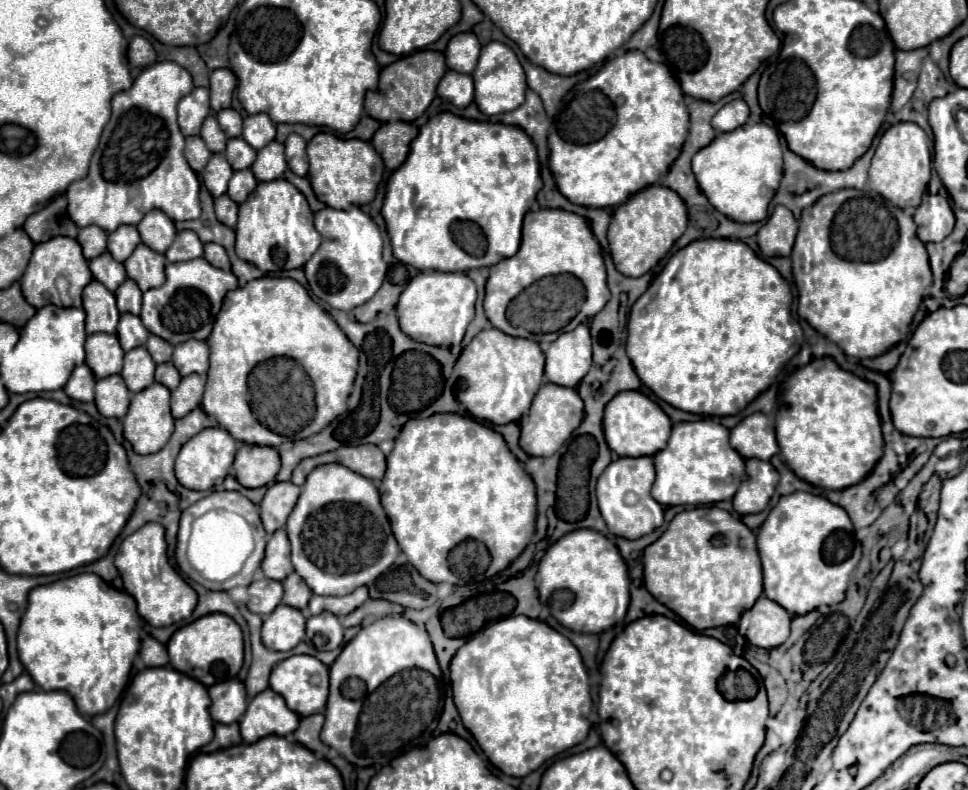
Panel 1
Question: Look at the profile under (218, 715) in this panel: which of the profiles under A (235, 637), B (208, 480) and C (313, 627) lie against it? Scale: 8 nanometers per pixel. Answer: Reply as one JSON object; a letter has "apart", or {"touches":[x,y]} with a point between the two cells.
{"A":{"touches":[221,681]},"B":"apart","C":"apart"}

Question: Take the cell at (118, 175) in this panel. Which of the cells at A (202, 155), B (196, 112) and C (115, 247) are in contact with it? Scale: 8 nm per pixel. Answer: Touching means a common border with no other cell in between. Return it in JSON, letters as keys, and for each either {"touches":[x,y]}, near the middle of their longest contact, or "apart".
{"A":{"touches":[187,159]},"B":{"touches":[176,111]},"C":{"touches":[123,224]}}

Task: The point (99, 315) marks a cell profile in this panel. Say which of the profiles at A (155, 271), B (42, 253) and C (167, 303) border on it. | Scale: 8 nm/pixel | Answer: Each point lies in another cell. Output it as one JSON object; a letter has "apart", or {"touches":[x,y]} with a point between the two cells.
{"A":"apart","B":{"touches":[82,292]},"C":"apart"}

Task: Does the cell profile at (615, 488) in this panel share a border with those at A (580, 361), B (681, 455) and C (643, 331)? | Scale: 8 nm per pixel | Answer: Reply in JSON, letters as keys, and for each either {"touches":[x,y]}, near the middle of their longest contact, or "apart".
{"A":"apart","B":{"touches":[653,483]},"C":"apart"}

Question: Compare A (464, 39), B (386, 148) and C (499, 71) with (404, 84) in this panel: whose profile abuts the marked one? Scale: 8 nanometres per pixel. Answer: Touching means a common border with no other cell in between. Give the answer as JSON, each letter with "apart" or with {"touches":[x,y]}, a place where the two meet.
{"A":{"touches":[445,61]},"B":{"touches":[397,120]},"C":"apart"}

